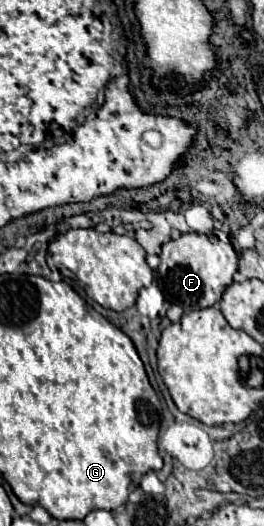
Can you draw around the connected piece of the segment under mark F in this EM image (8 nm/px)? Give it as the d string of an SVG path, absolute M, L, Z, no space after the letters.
M184 233L162 245L160 267L156 269L160 287L168 303L190 309L206 309L220 301L224 289L232 283L238 269L238 255L230 242L222 242L215 235Z

